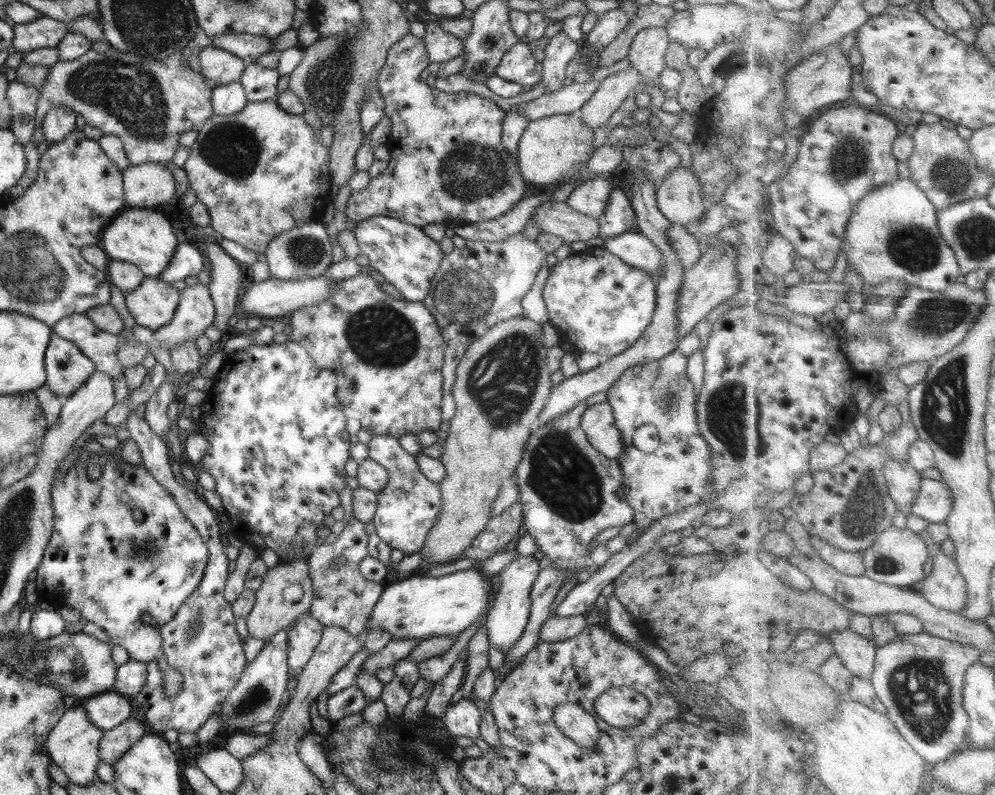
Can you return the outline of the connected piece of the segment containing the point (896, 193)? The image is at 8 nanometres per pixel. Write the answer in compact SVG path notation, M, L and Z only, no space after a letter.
M911 178L884 184L860 202L848 226L843 249L850 255L846 267L858 269L866 284L874 286L896 279L940 292L956 284L963 274L956 249L944 239L939 208Z

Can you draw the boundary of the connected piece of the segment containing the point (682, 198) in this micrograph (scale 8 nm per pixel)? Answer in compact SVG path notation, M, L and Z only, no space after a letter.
M684 163L672 169L656 190L657 207L670 220L688 226L690 221L704 217L708 205L703 200L699 178Z

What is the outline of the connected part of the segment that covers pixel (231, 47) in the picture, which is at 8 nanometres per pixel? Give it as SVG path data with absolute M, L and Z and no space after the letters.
M228 33L211 38L212 47L230 52L233 56L246 60L248 64L255 63L256 58L262 53L273 52L272 40L264 36Z

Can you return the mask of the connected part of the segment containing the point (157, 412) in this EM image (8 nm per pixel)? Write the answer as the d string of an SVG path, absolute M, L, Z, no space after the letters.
M168 376L166 381L158 386L158 389L152 393L152 397L145 402L144 419L150 424L152 431L156 435L164 437L172 425L172 421L168 418L168 406L172 400L177 400L177 392L174 391L174 382Z

